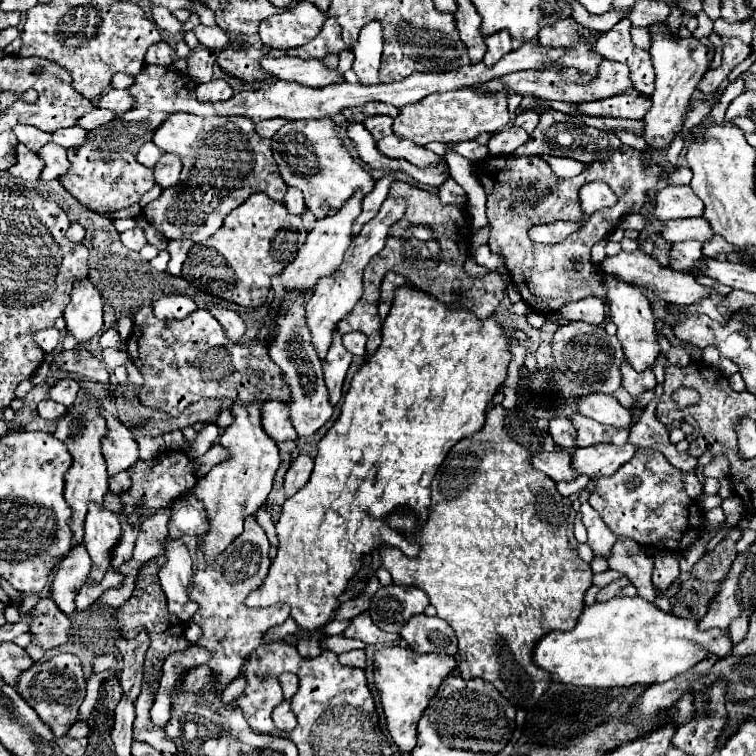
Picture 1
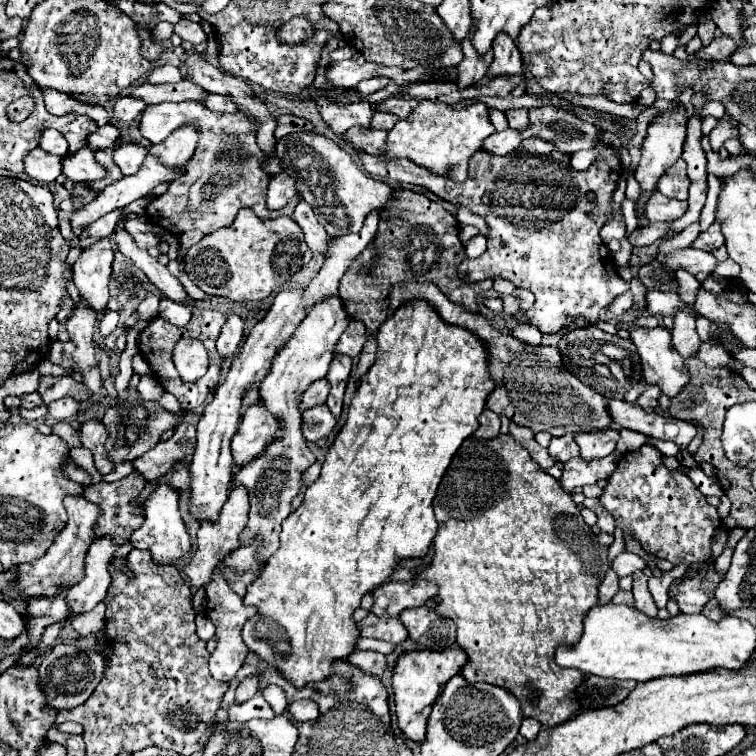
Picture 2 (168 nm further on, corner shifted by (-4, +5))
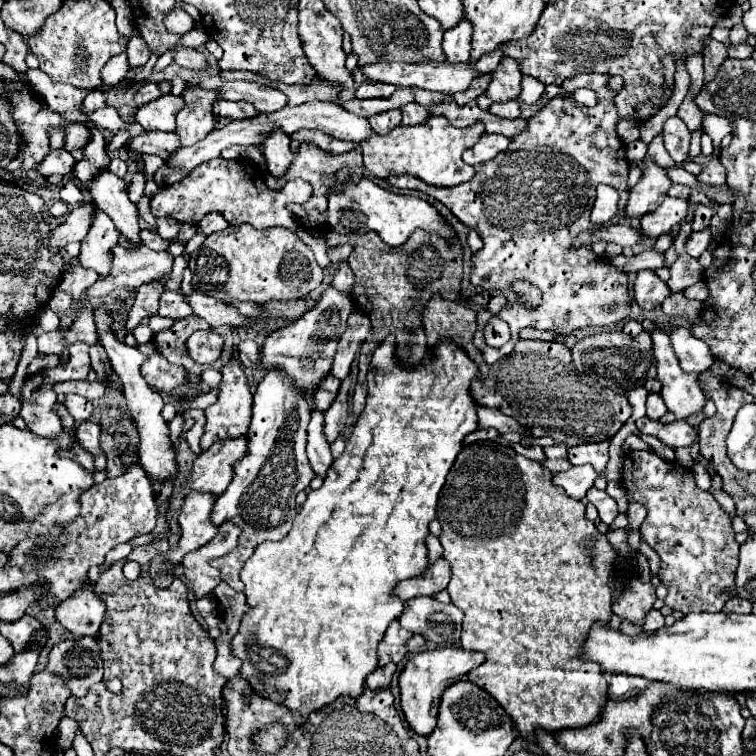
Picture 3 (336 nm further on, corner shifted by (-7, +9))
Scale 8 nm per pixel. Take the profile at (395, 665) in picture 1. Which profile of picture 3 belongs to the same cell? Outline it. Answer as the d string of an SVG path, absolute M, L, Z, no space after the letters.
M436 648L436 650L426 650L426 652L412 656L406 662L406 666L398 678L398 682L400 682L400 706L402 706L402 712L404 712L408 726L416 734L428 736L436 728L436 716L438 716L442 692L448 686L456 684L460 678L464 678L468 672L478 668L484 660L486 660L484 654L468 652L464 648Z

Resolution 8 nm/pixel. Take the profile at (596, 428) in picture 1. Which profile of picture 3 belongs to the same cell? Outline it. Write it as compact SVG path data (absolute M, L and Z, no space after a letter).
M604 440L600 444L580 444L576 448L568 448L568 462L572 466L590 464L600 474L604 472L606 462L608 462L608 444L610 442Z

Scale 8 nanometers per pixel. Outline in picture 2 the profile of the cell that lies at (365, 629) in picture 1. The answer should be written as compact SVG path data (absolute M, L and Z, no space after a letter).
M369 612L367 618L363 618L357 624L357 628L359 628L361 636L387 640L387 642L393 642L393 644L399 644L401 640L407 638L407 630L405 630L405 626L401 624L399 618L385 620L385 618L379 618L379 616L371 614L371 612Z

